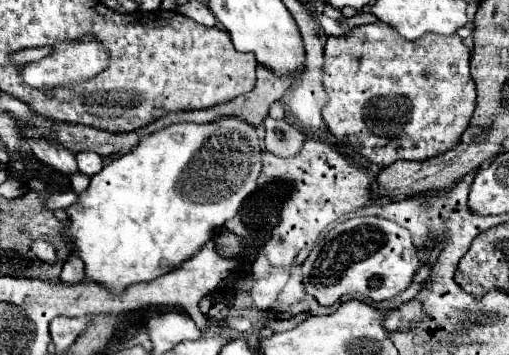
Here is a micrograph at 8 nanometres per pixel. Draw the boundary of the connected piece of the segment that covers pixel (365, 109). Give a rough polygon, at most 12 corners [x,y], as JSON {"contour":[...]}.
{"contour":[[459,35],[325,39],[323,121],[379,167],[459,143]]}

